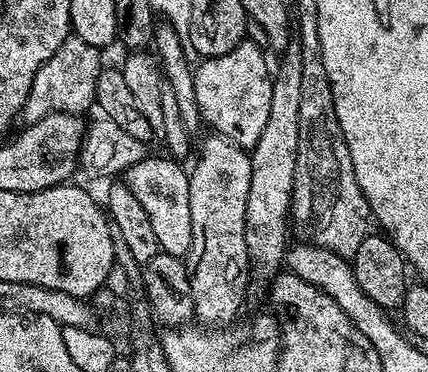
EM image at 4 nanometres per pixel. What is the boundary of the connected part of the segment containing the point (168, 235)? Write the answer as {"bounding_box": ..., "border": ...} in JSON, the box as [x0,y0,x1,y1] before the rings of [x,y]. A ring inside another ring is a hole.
{"bounding_box":[125,155,193,257],"border":[[[152,155],[137,162],[125,173],[125,182],[129,190],[133,190],[137,202],[145,206],[145,214],[149,214],[149,222],[157,233],[160,249],[174,256],[186,257],[189,242],[193,242],[193,226],[189,218],[189,182],[184,165],[166,155]]]}

